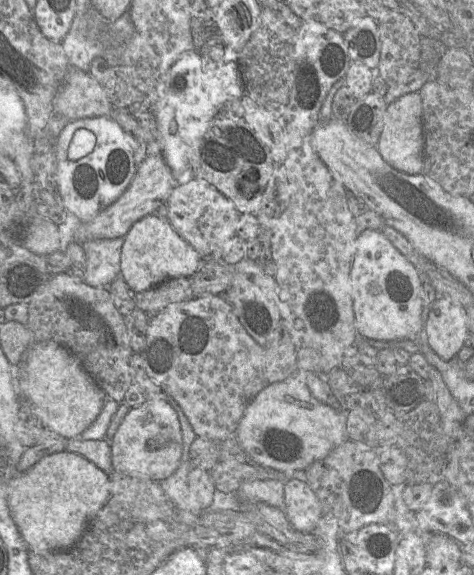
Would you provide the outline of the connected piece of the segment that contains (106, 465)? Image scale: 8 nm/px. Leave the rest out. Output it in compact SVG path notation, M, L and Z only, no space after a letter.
M106 438L101 440L71 439L68 440L66 451L83 456L108 475L114 472L110 443Z

